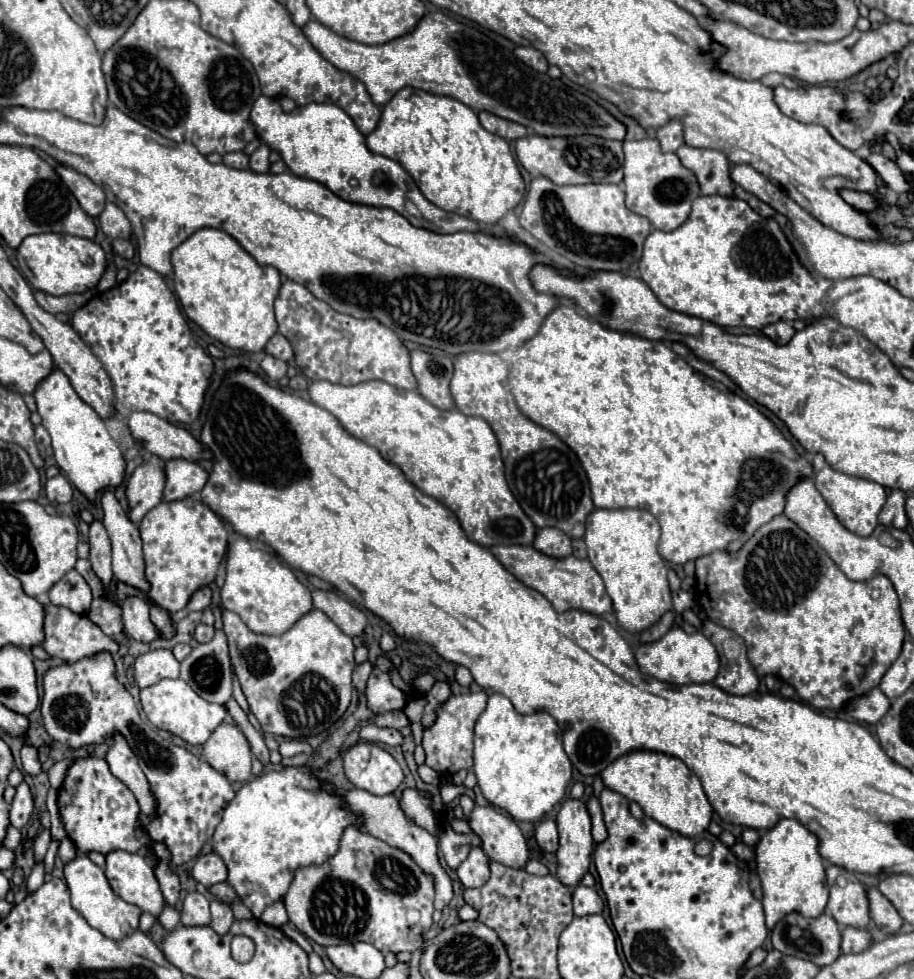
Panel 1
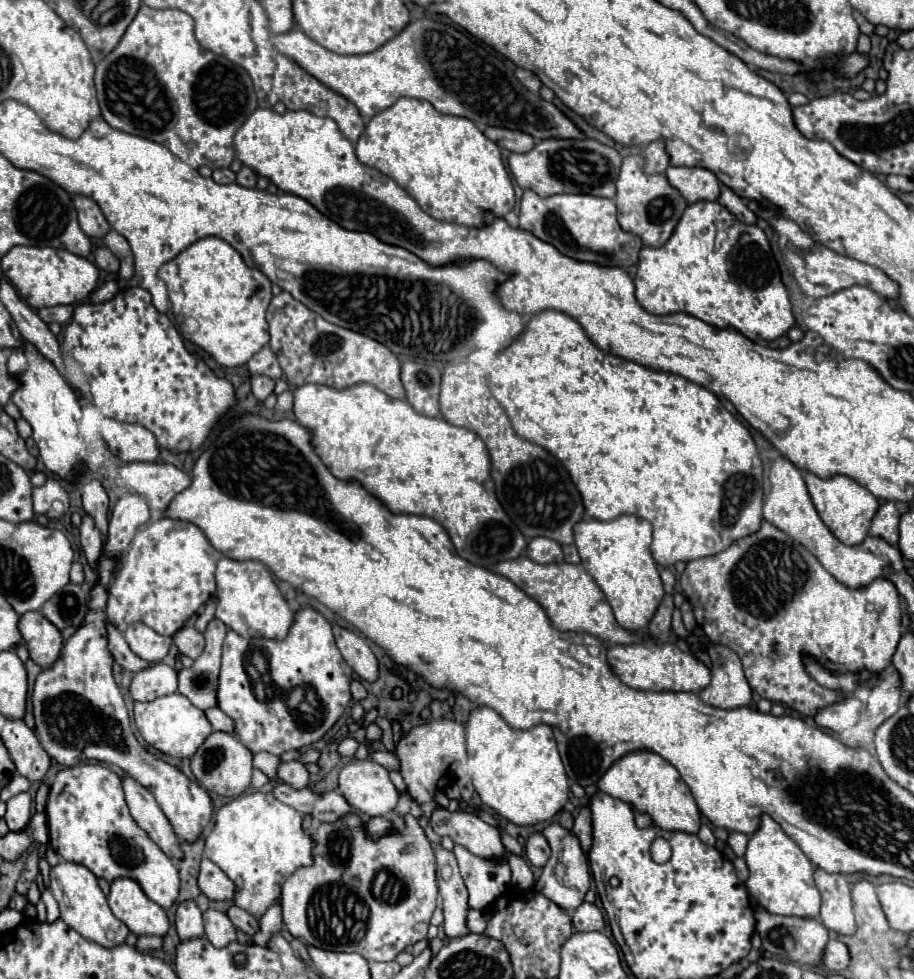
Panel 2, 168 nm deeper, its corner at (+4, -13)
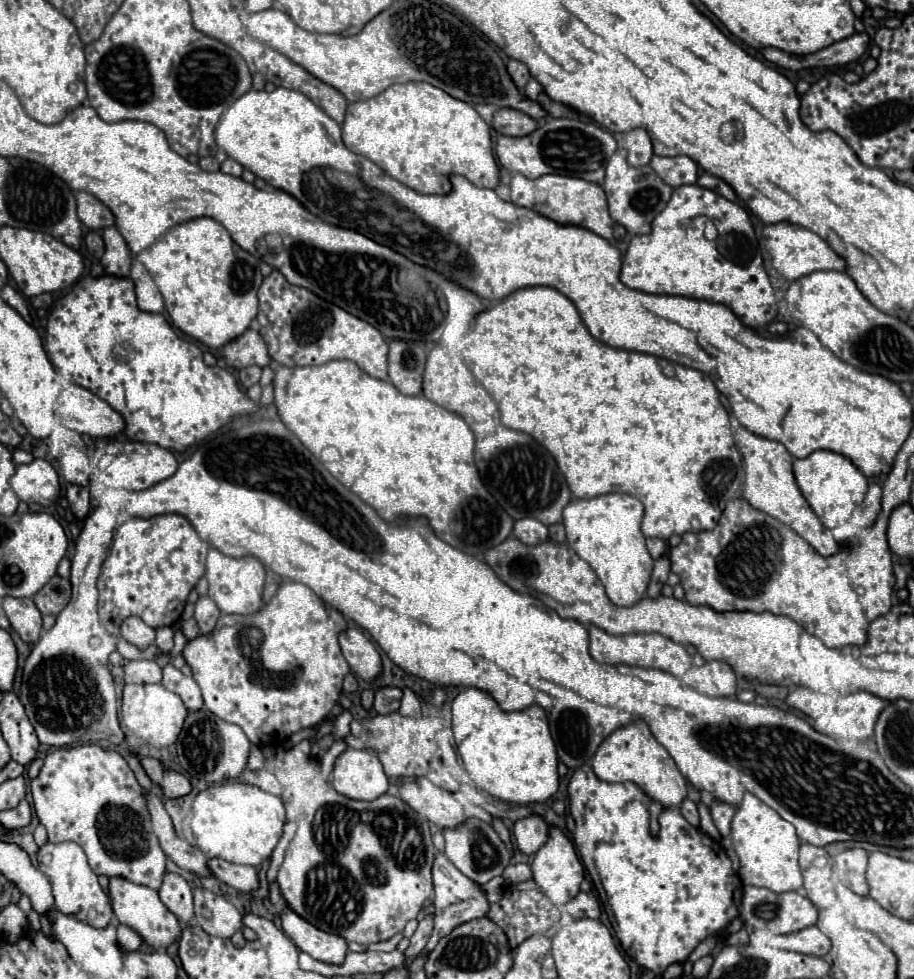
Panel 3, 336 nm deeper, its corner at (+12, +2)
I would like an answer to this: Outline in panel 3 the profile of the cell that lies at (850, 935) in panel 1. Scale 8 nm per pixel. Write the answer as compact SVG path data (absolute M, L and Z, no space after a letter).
M808 926L800 932L776 936L776 946L782 950L792 950L800 954L824 956L830 950L830 940L816 926Z

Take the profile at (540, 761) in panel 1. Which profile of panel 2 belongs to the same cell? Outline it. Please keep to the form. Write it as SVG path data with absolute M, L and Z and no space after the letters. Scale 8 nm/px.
M478 707L470 713L466 723L466 749L468 749L468 773L472 777L474 789L480 801L494 809L498 815L508 819L518 827L536 825L552 819L568 799L568 777L560 761L554 733L548 725L536 725L532 729L512 729L494 709Z

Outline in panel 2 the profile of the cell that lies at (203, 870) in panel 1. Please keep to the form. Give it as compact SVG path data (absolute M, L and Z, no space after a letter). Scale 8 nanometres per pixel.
M202 859L198 887L210 901L226 901L234 897L234 883L210 859Z

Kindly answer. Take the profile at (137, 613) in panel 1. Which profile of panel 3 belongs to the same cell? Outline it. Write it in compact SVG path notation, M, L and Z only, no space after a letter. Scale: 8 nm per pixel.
M132 616L122 622L122 638L128 640L130 644L134 644L136 648L144 650L144 648L152 646L152 642L156 638L156 630L150 628L148 624L144 624L140 618Z

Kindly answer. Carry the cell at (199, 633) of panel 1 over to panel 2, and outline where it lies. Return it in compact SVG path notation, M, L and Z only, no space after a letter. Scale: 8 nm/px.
M184 627L174 635L174 643L178 645L180 653L196 659L204 651L204 635L194 627Z

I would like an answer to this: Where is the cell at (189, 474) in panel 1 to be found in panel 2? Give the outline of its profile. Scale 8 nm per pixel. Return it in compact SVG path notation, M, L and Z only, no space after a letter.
M128 463L120 467L118 483L148 499L150 509L166 511L172 499L190 487L190 477L170 463Z

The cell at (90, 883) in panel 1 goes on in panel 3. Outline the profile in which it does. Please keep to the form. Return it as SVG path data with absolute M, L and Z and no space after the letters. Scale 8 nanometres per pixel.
M46 842L38 850L38 868L52 880L52 890L54 890L54 900L56 908L60 912L72 912L72 916L80 916L86 924L94 928L106 928L112 920L112 906L108 896L102 892L98 884L98 876L92 872L88 866L84 850L76 842L60 842L52 844Z

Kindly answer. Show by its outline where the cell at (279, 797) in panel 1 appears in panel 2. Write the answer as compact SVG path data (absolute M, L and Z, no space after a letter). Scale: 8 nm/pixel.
M246 793L222 805L206 835L204 855L214 861L236 885L234 903L260 919L280 899L284 881L300 867L314 863L314 839L302 827L302 815L280 803L272 793Z

